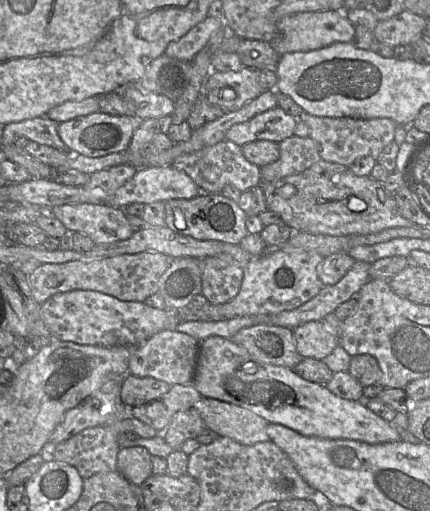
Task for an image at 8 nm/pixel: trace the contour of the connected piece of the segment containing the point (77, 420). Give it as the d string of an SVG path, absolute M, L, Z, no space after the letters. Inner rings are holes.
M89 397L76 407L68 410L63 420L56 426L49 442L59 443L87 428L104 425L104 416L99 412L100 402Z

